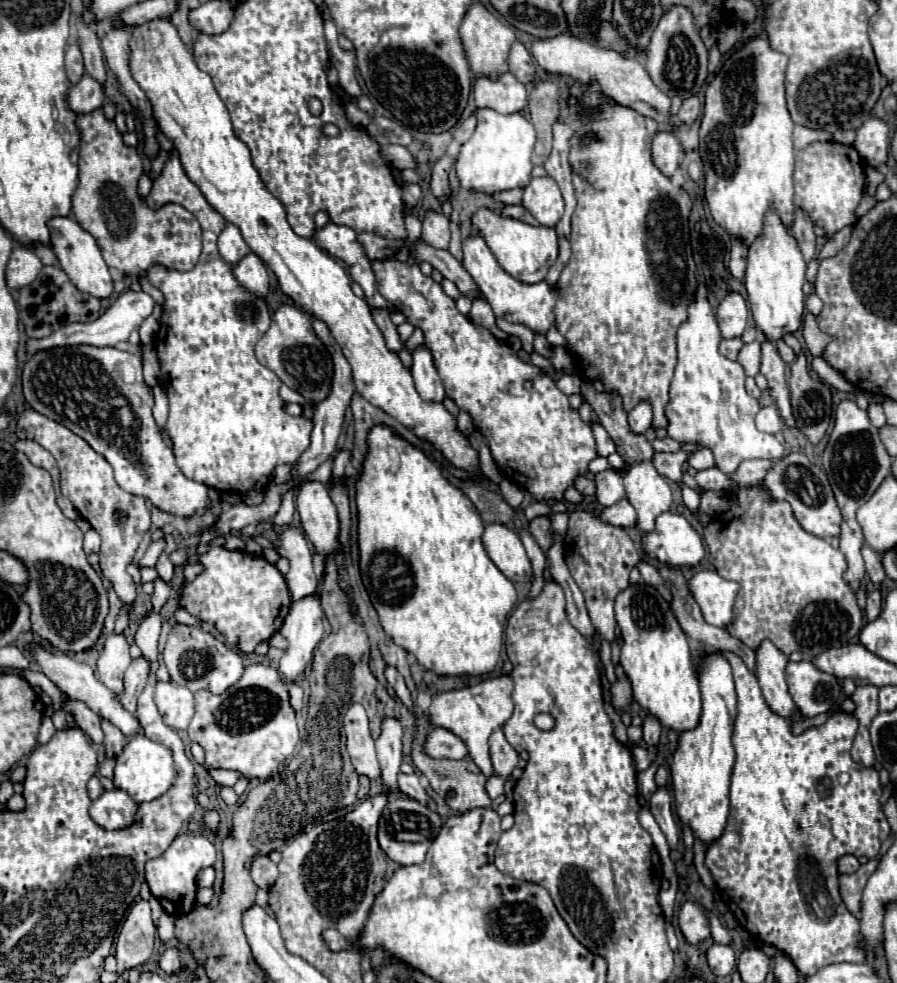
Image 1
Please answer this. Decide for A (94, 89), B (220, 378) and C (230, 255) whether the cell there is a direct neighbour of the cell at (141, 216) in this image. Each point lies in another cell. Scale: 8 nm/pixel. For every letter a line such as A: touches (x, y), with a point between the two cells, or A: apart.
A: touches (89, 111)
B: touches (200, 233)
C: apart

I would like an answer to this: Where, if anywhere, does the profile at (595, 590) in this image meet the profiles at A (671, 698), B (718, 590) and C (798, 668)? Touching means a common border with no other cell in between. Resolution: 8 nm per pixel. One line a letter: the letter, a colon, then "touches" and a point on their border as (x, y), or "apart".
A: touches (614, 602)
B: apart
C: apart

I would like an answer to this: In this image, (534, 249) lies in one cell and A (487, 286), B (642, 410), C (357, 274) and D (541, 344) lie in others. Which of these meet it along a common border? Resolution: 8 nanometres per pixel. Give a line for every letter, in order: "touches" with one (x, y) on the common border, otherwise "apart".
A: touches (501, 266)
B: apart
C: apart
D: apart

